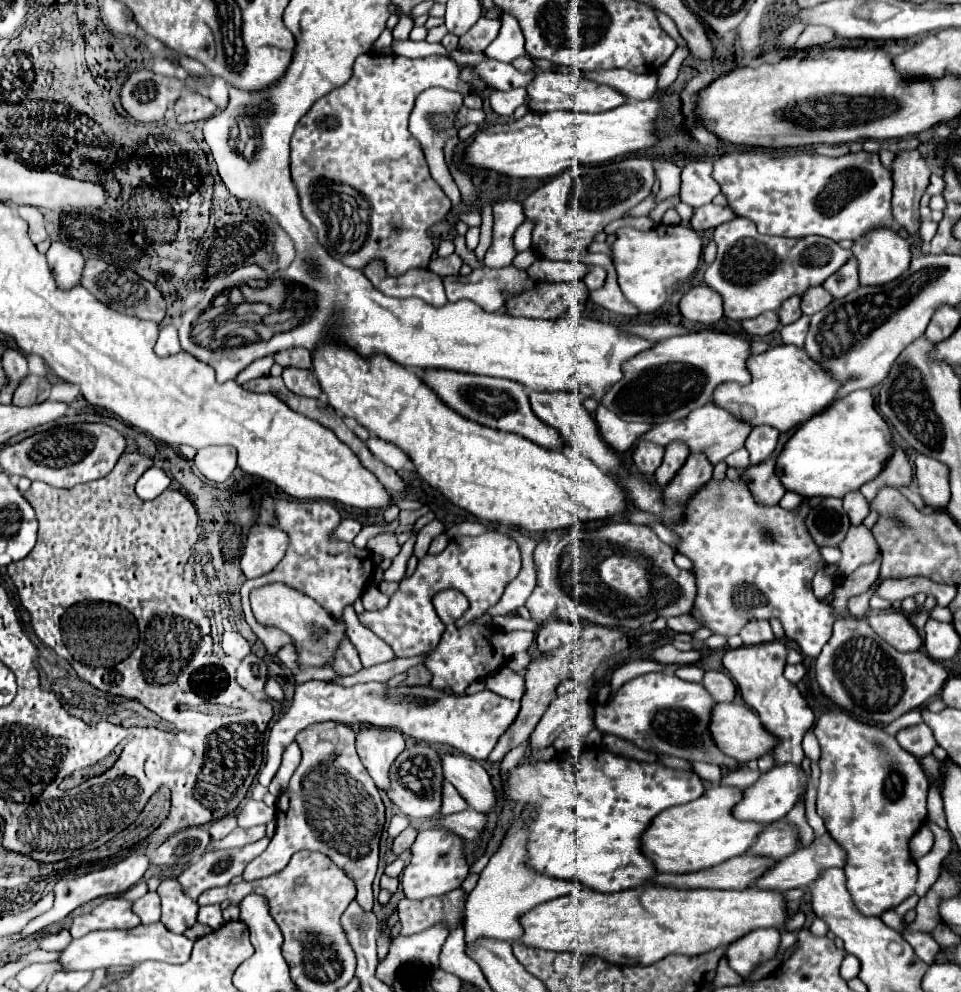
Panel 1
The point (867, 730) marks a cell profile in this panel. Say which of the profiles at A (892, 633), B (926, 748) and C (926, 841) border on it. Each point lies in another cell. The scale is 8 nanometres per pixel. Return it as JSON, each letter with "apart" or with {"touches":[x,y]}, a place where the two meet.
{"A":"apart","B":{"touches":[905,749]},"C":{"touches":[910,839]}}

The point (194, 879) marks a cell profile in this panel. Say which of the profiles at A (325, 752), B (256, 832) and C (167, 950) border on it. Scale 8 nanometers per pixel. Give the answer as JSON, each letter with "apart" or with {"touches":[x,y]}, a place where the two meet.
{"A":{"touches":[254,858]},"B":{"touches":[236,847]},"C":"apart"}

